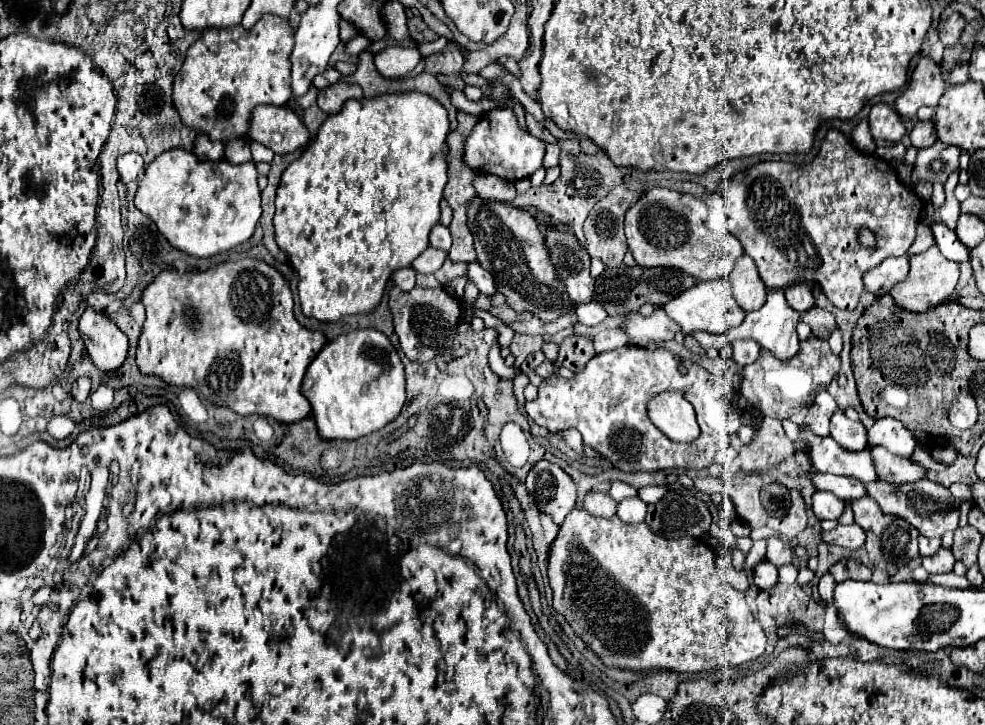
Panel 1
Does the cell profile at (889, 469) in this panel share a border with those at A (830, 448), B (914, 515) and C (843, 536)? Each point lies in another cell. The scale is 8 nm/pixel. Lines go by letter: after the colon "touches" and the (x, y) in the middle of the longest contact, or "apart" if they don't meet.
A: touches (873, 463)
B: touches (901, 483)
C: apart

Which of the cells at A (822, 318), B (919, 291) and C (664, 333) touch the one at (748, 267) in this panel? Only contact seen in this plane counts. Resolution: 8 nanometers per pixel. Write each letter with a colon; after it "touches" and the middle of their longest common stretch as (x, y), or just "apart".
A: apart
B: apart
C: apart

